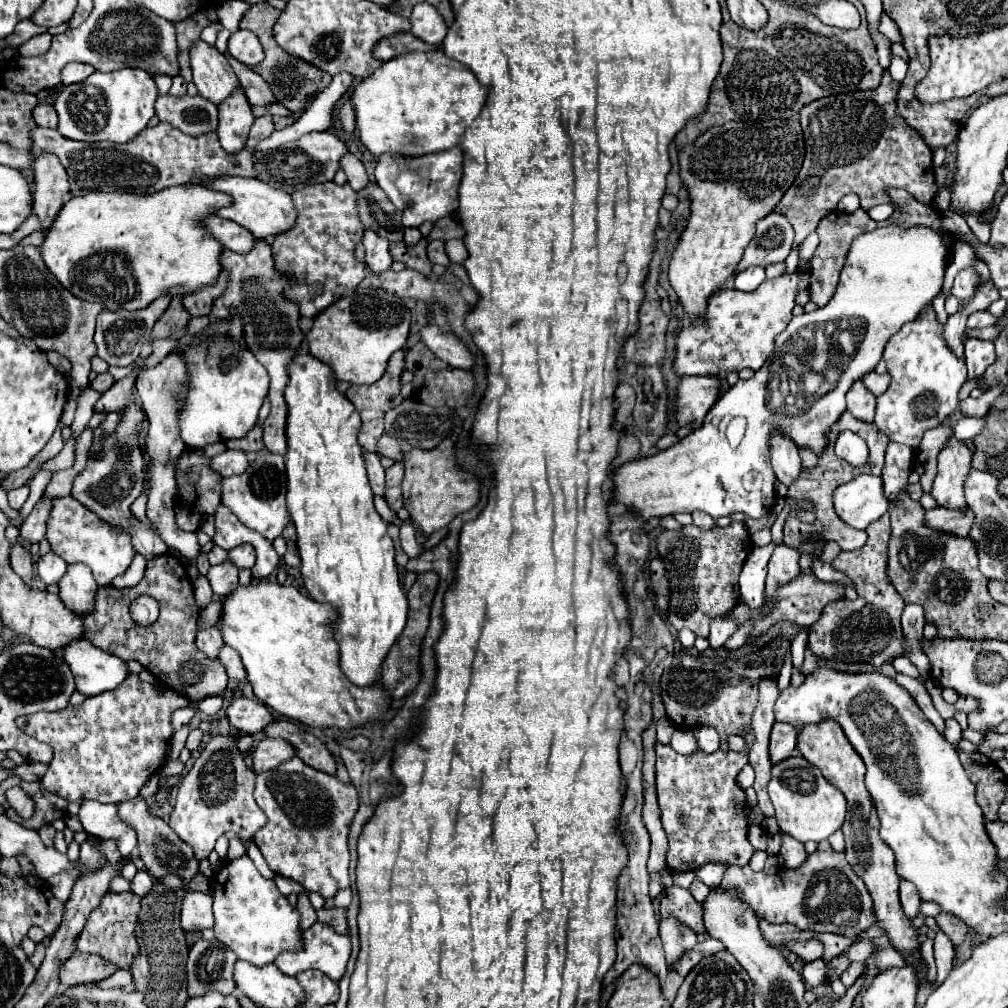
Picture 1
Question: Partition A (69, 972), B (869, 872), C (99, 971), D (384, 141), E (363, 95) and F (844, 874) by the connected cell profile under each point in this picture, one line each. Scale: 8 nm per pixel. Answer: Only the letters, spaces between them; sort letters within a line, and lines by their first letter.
A C
B
D E
F

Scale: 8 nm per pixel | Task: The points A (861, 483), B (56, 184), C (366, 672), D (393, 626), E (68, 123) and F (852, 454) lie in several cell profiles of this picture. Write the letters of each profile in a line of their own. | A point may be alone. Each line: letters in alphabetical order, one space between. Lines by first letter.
A
B
C D
E
F

